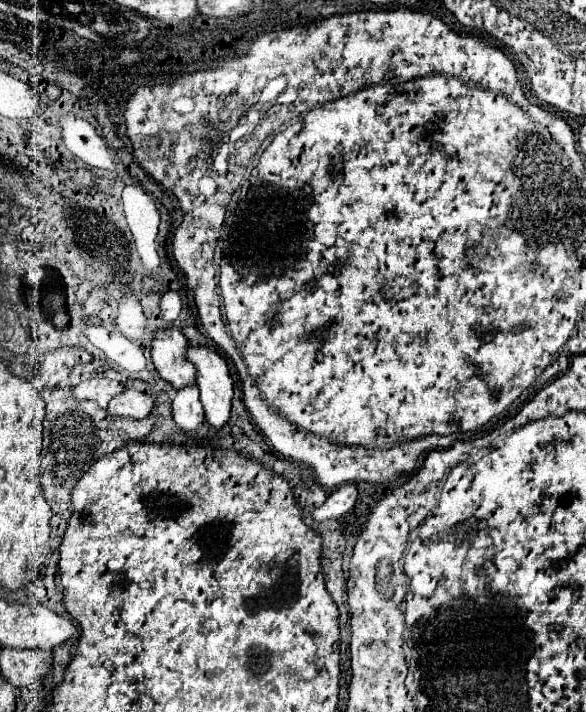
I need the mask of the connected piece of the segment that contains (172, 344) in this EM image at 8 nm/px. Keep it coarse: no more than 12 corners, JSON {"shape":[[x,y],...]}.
{"shape":[[178,328],[154,334],[152,362],[176,390],[196,384]]}

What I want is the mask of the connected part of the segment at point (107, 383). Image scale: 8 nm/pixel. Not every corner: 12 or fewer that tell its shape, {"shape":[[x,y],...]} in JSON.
{"shape":[[92,378],[72,388],[76,400],[106,408],[124,386],[118,380]]}

